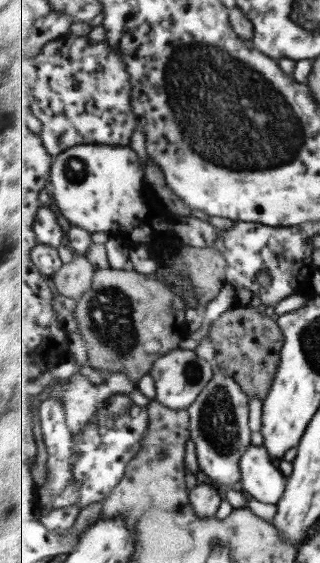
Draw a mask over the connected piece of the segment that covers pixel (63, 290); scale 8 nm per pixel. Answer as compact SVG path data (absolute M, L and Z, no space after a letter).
M76 256L51 277L58 295L80 300L91 288L96 266L86 256Z

